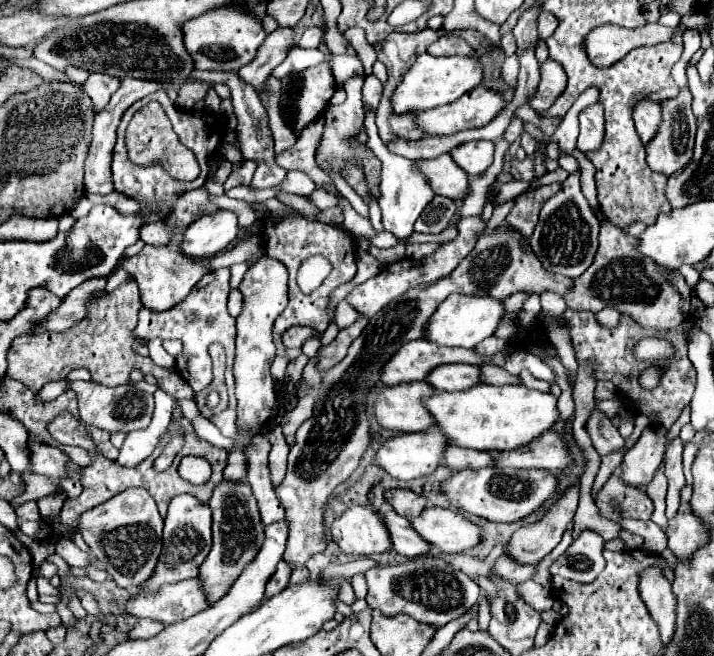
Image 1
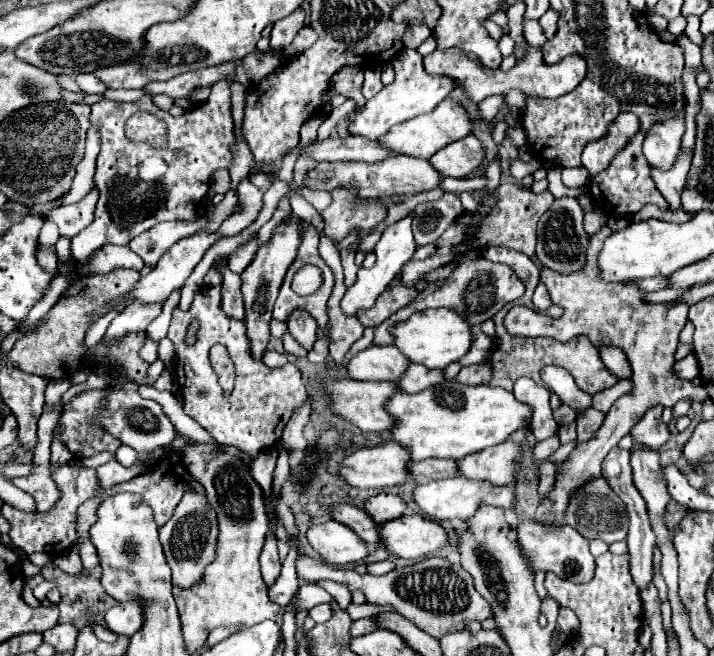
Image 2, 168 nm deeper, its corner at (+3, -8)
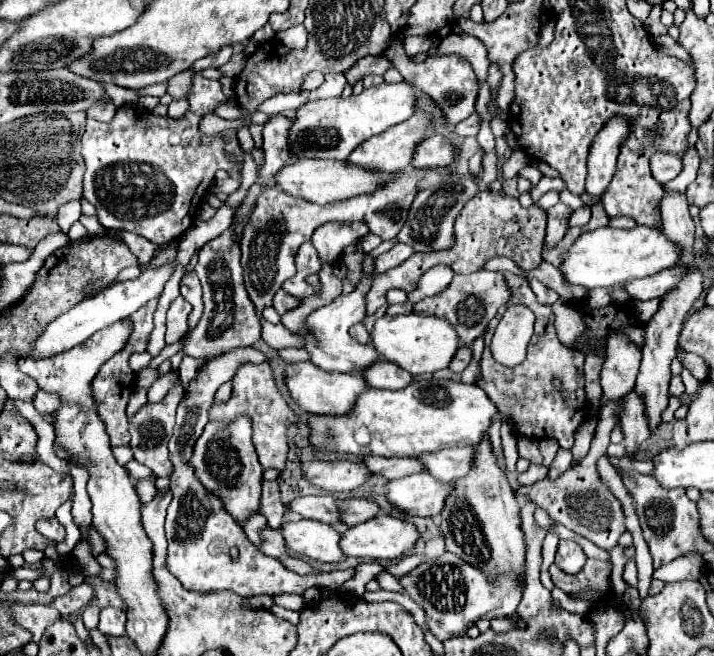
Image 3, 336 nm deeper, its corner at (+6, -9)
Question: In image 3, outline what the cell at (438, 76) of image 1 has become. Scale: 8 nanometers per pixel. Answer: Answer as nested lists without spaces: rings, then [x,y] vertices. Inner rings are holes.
[[[409,82],[399,84],[379,84],[363,90],[359,96],[327,98],[307,102],[297,110],[297,120],[291,126],[291,152],[297,158],[333,158],[347,160],[353,148],[357,148],[367,138],[385,132],[387,128],[405,122],[415,112],[417,92]]]

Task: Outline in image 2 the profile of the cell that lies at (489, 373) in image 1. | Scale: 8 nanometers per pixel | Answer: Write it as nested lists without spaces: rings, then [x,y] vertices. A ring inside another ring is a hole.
[[[480,363],[480,365],[462,367],[456,379],[458,379],[460,383],[478,385],[478,383],[488,383],[490,377],[492,377],[492,367],[490,367],[490,363]]]

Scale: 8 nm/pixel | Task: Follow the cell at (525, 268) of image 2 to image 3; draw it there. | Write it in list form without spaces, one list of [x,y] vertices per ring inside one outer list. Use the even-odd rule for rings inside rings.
[[[503,272],[507,284],[513,290],[513,296],[509,304],[523,304],[533,310],[535,314],[535,334],[531,338],[527,358],[523,364],[507,368],[499,364],[491,356],[491,338],[495,332],[495,326],[501,318],[501,310],[497,316],[489,322],[485,332],[485,350],[481,356],[481,376],[477,384],[487,392],[487,396],[497,404],[501,414],[509,418],[517,430],[517,434],[529,436],[529,438],[555,438],[563,448],[573,446],[573,434],[579,428],[579,424],[585,422],[587,416],[587,402],[585,402],[585,378],[583,378],[583,362],[585,356],[579,350],[569,350],[557,342],[557,334],[553,328],[553,310],[551,306],[543,306],[537,302],[535,294],[529,288],[527,278],[519,278],[511,272]],[[553,378],[559,378],[563,382],[561,388],[555,388],[551,384]]]

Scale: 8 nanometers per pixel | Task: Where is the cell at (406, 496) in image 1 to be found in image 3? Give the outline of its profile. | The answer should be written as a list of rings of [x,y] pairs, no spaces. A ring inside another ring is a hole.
[[[353,498],[353,500],[337,500],[337,506],[341,510],[341,520],[347,526],[367,522],[369,518],[375,518],[379,514],[379,506],[373,500],[367,498]]]

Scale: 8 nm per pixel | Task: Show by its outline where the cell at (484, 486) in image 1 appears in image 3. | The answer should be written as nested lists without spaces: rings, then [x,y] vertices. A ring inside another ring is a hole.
[[[413,474],[413,476],[405,476],[399,480],[391,480],[387,486],[387,498],[393,506],[397,506],[399,510],[405,510],[409,516],[421,516],[421,518],[433,518],[439,516],[441,510],[445,508],[445,498],[449,496],[449,484],[445,482],[437,482],[437,478],[433,478],[431,474]]]

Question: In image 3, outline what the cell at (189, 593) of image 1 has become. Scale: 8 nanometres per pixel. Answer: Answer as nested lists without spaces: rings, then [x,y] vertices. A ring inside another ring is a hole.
[[[103,608],[99,618],[99,630],[107,636],[123,636],[125,634],[125,610],[121,608]]]

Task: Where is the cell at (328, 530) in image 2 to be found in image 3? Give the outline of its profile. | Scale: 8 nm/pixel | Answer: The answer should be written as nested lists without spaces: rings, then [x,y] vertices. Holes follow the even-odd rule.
[[[317,520],[285,522],[283,538],[289,550],[319,562],[339,562],[345,558],[339,546],[341,534],[333,526]]]

